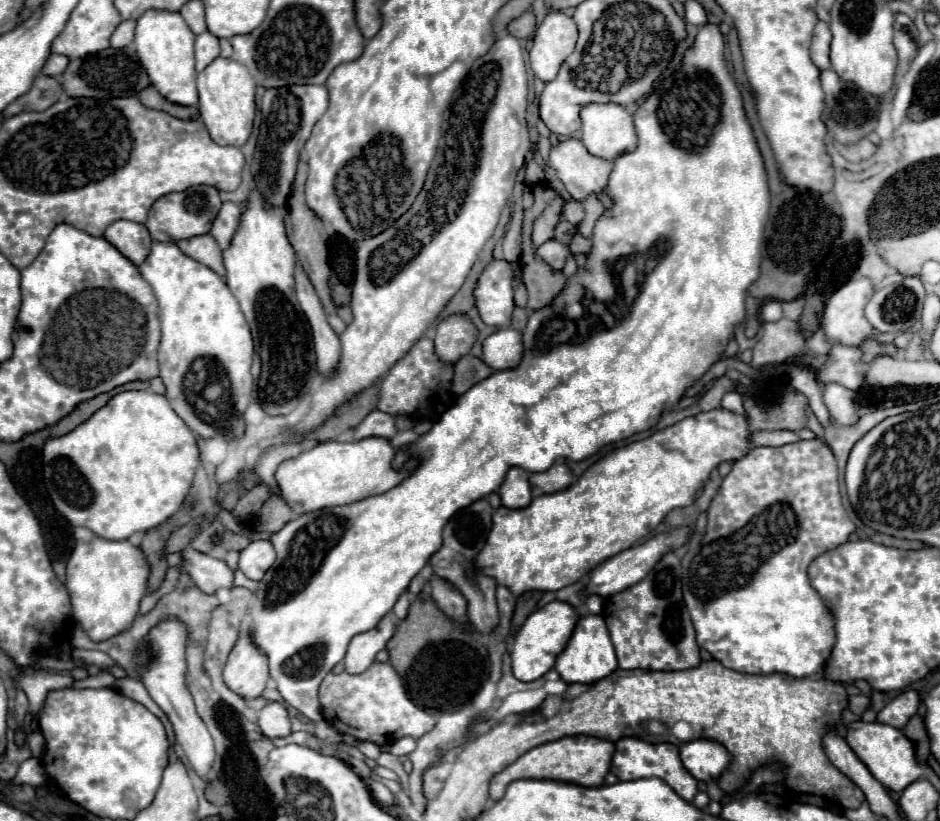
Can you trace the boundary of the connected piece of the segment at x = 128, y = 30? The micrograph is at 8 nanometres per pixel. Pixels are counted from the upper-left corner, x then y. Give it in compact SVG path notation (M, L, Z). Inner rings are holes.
M122 21L122 23L116 27L116 31L112 33L112 39L110 39L112 47L120 49L120 47L130 45L132 39L134 39L134 27L136 27L134 21Z

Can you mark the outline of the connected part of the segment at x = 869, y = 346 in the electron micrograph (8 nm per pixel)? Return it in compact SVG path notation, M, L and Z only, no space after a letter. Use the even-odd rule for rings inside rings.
M866 339L860 349L862 349L862 361L864 363L870 363L878 355L892 355L892 357L896 355L896 347L892 343L880 343L876 339Z

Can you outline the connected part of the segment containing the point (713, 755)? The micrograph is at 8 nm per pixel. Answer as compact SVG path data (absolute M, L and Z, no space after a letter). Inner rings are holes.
M696 739L684 743L680 749L680 759L698 781L718 779L732 763L728 749L712 739Z

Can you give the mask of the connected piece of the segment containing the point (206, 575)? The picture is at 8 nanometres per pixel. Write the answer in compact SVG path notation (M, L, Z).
M186 547L182 551L182 569L190 575L194 585L204 593L214 593L220 587L234 585L232 583L234 573L224 561L214 559L208 553L200 553L192 547Z

